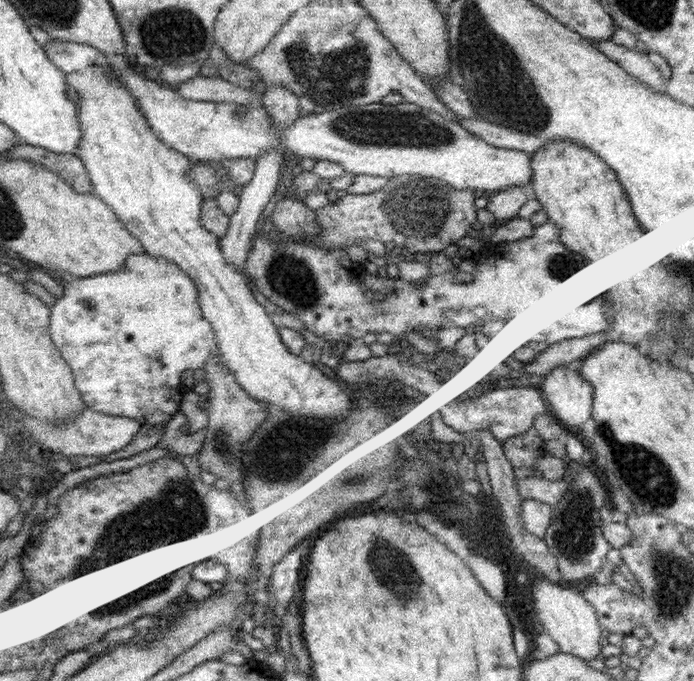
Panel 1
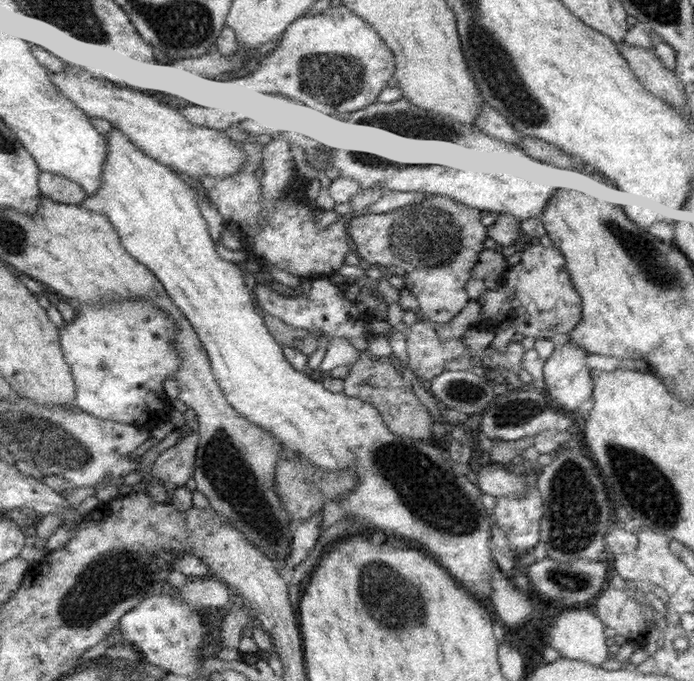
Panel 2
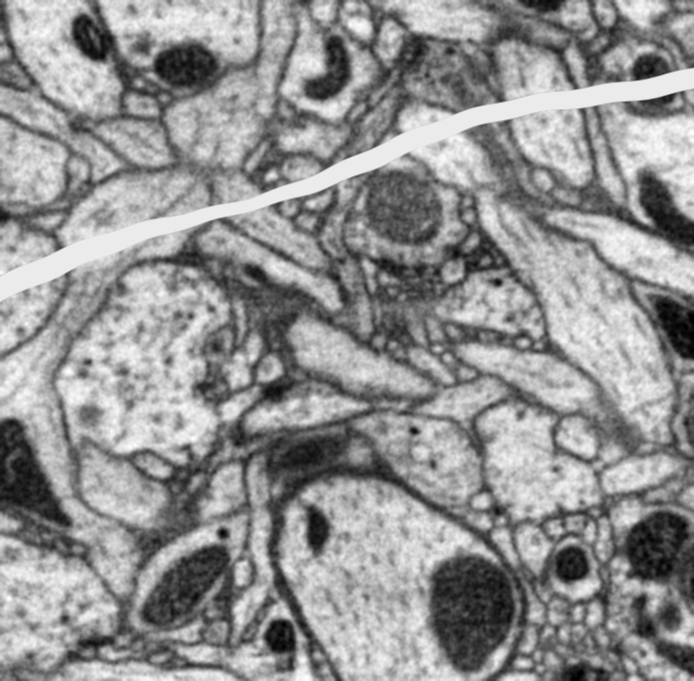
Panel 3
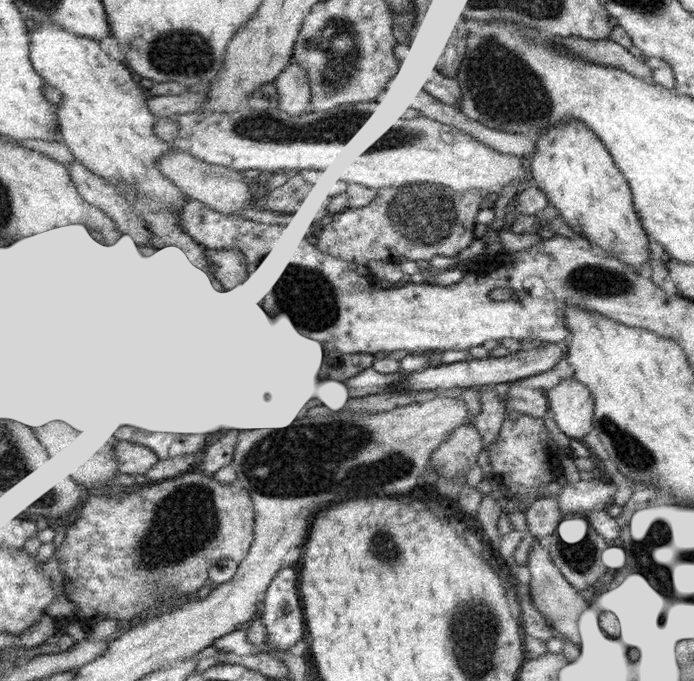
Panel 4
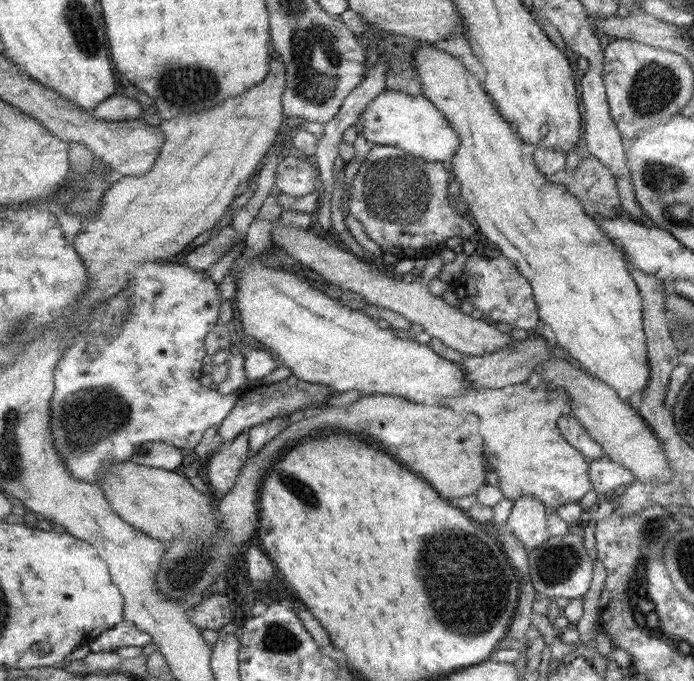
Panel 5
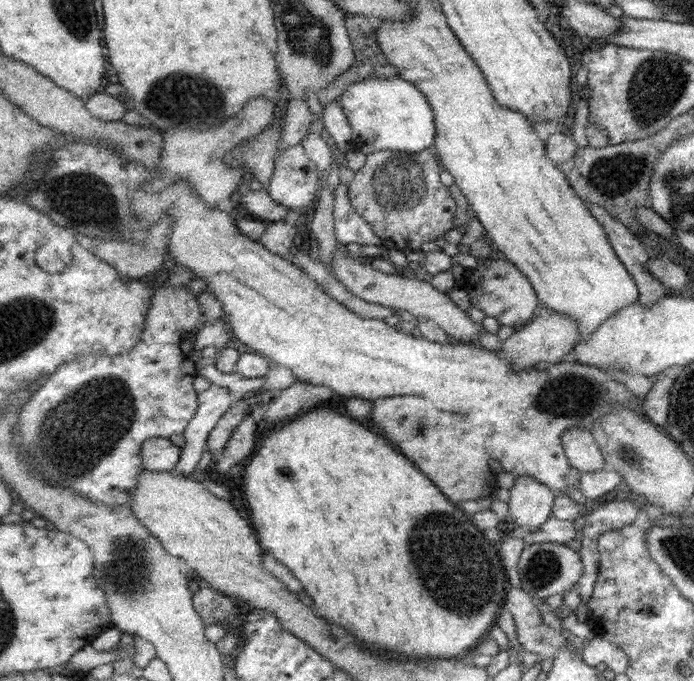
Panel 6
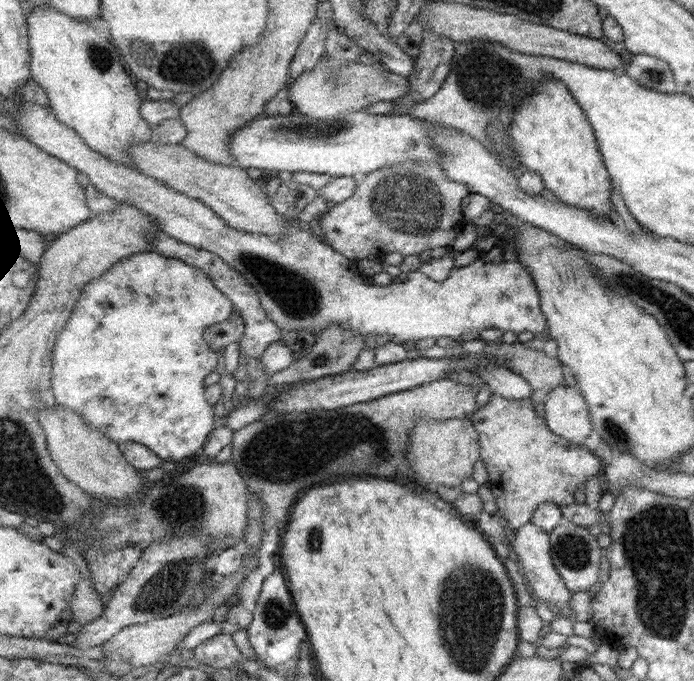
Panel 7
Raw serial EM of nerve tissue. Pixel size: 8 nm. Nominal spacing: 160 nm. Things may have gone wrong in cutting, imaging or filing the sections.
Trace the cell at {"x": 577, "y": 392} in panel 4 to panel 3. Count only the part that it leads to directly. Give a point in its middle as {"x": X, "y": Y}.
{"x": 573, "y": 434}

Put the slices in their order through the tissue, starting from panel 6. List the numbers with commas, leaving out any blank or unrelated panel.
6, 5, 3, 7, 4, 1, 2

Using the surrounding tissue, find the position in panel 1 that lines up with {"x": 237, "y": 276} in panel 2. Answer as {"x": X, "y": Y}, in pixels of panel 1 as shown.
{"x": 235, "y": 253}

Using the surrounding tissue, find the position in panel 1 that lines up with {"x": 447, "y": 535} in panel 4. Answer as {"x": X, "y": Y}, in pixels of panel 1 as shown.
{"x": 445, "y": 538}

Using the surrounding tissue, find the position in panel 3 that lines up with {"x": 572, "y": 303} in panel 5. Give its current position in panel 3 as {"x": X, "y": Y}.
{"x": 575, "y": 312}

